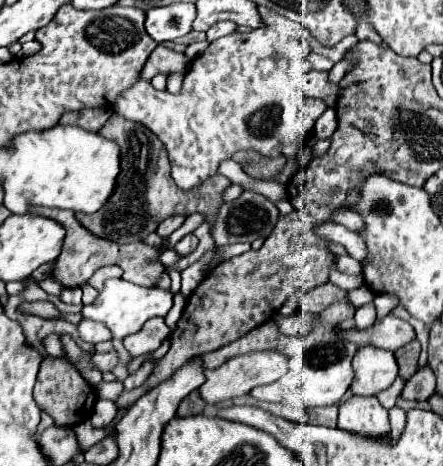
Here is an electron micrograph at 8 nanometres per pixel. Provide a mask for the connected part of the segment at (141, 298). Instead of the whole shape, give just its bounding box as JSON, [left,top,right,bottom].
[80,278,172,338]

